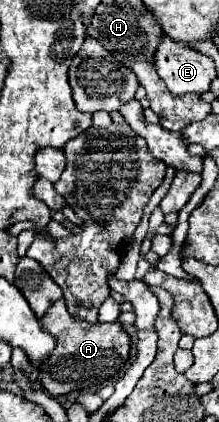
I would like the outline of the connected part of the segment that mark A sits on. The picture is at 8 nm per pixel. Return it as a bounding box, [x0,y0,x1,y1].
[40,299,130,397]

